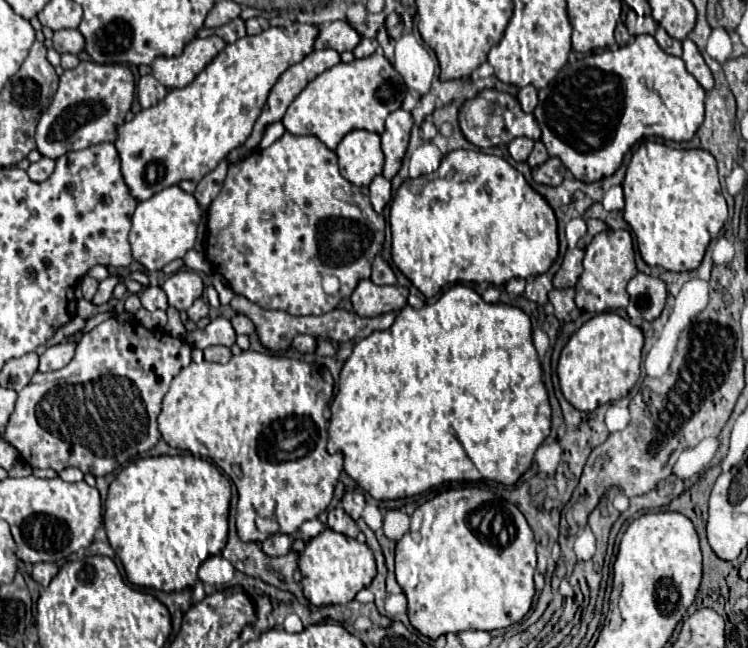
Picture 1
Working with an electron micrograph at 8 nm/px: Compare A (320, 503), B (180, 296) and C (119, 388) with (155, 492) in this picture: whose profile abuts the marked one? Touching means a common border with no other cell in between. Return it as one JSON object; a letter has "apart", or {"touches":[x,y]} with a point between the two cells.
{"A":{"touches":[211,462]},"B":"apart","C":{"touches":[132,461]}}

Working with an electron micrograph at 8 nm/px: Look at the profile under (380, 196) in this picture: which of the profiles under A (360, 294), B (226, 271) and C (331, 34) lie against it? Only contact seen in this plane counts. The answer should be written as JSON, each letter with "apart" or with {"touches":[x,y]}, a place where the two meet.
{"A":"apart","B":{"touches":[372,206]},"C":"apart"}

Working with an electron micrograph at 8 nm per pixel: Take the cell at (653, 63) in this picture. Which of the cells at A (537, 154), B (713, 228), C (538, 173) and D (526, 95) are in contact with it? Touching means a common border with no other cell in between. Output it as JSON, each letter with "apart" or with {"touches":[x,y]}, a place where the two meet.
{"A":{"touches":[545,147]},"B":{"touches":[657,139]},"C":{"touches":[561,162]},"D":{"touches":[537,103]}}

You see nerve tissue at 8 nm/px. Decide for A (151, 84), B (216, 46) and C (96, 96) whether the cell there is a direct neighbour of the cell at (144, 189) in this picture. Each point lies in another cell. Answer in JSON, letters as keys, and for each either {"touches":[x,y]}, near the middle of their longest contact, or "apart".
{"A":{"touches":[158,102]},"B":{"touches":[199,73]},"C":{"touches":[117,131]}}

